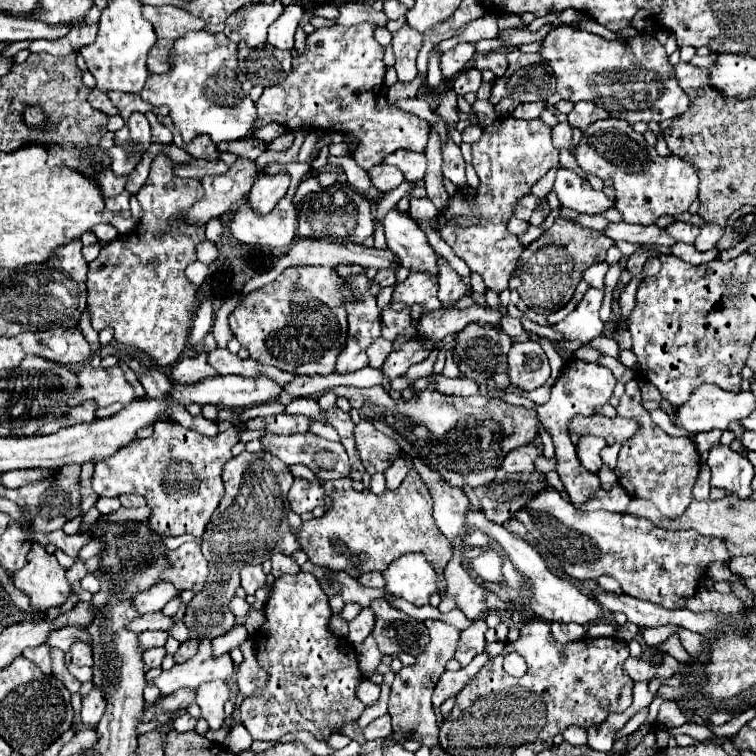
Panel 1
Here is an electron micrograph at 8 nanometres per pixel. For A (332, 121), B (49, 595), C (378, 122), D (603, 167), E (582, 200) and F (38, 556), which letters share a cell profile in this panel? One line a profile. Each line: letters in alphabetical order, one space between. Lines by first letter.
A C
B F
D
E

